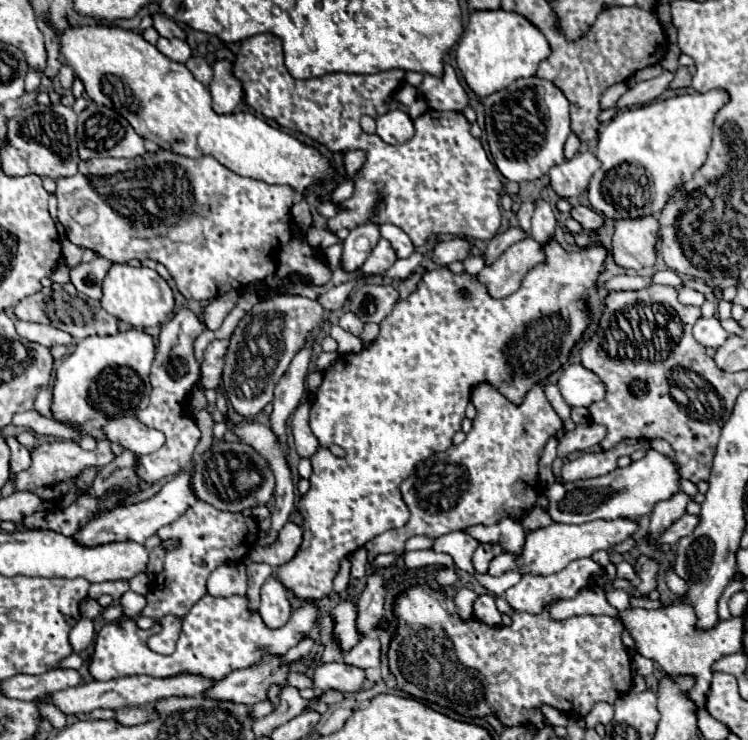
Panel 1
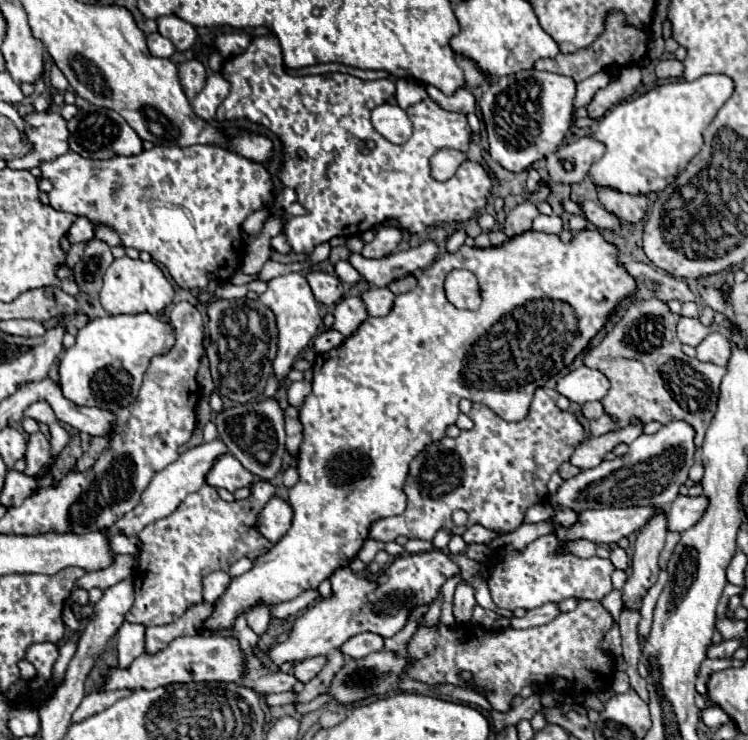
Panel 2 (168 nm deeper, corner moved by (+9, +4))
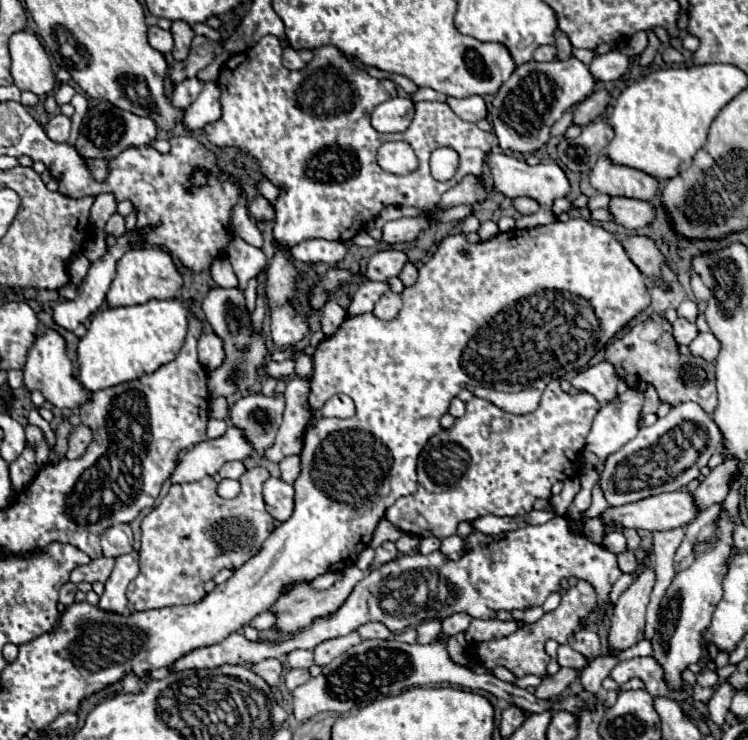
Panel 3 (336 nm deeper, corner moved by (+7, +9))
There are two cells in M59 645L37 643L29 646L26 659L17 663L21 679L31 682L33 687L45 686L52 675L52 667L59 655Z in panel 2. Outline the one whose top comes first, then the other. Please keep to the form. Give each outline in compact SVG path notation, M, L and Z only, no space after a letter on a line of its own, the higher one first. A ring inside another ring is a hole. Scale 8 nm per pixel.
M37 643L29 646L26 660L37 669L35 679L30 681L33 687L45 686L49 681L52 675L52 667L59 655L58 646L54 643Z
M23 659L19 663L17 663L17 667L19 667L20 669L20 678L23 679L23 681L25 680L30 682L33 678L35 679L37 669L35 669L32 663L29 663L29 661L27 661L26 659Z

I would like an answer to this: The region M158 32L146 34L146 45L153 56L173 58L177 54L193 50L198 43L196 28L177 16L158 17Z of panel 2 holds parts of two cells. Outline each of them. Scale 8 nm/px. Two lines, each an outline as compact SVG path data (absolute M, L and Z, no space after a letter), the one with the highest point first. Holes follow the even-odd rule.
M177 16L158 17L156 22L159 34L173 42L177 54L195 49L193 43L197 45L199 38L193 25Z
M159 32L146 34L146 45L153 56L159 58L173 58L177 55L175 45L170 39Z

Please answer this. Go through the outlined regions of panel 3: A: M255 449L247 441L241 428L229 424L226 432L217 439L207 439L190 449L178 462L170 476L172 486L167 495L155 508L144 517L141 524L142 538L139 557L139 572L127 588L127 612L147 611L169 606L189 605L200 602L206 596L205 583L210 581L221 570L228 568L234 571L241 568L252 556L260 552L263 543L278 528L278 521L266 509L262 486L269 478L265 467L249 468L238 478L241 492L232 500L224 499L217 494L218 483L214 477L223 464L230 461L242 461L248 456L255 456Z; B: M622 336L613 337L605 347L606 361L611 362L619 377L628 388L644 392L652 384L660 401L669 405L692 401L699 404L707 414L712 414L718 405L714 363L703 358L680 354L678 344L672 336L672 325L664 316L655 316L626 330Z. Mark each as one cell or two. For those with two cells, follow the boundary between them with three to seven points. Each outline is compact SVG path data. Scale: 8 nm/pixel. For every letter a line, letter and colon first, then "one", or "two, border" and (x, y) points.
A: two, border (213, 477), (205, 475), (195, 481), (172, 483)
B: one

